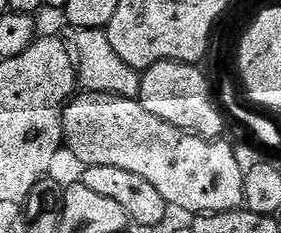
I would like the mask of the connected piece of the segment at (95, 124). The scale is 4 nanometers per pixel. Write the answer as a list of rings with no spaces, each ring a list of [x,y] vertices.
[[[85,93],[73,96],[64,107],[62,115],[64,128],[64,145],[72,148],[72,153],[85,166],[101,165],[102,167],[122,167],[125,171],[134,171],[142,179],[150,179],[151,185],[158,190],[158,195],[166,199],[173,210],[181,209],[191,215],[206,213],[230,213],[244,204],[245,171],[236,158],[236,150],[228,146],[224,139],[199,137],[184,129],[174,127],[158,115],[150,115],[139,100],[131,97],[115,97],[109,93]]]

